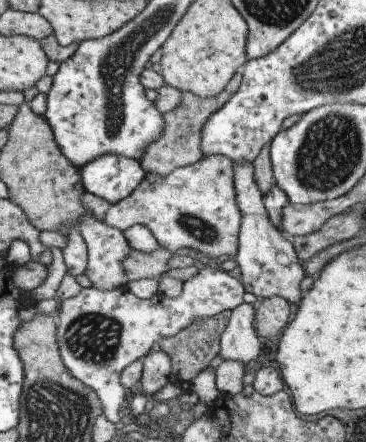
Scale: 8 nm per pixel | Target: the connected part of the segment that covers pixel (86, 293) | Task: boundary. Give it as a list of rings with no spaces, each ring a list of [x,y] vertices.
[[[216,266],[214,268],[202,268],[196,271],[194,276],[181,282],[181,291],[178,296],[167,297],[156,292],[153,297],[141,299],[134,296],[127,288],[111,288],[102,290],[94,287],[83,288],[76,296],[58,302],[55,318],[55,339],[62,364],[72,375],[90,390],[93,390],[102,405],[101,414],[113,425],[119,422],[118,411],[127,403],[129,393],[119,383],[120,371],[131,362],[143,358],[143,356],[156,347],[161,338],[176,334],[185,326],[200,317],[209,317],[223,310],[231,311],[242,303],[244,294],[241,282],[226,274]]]

